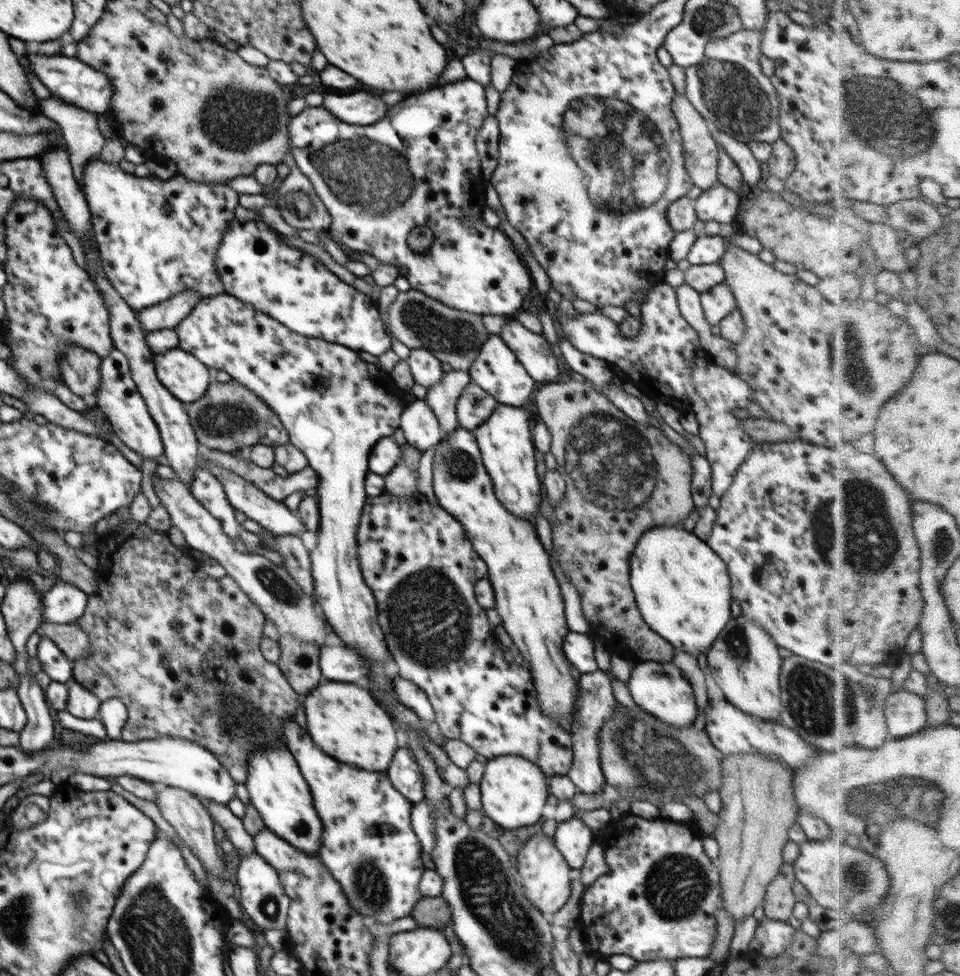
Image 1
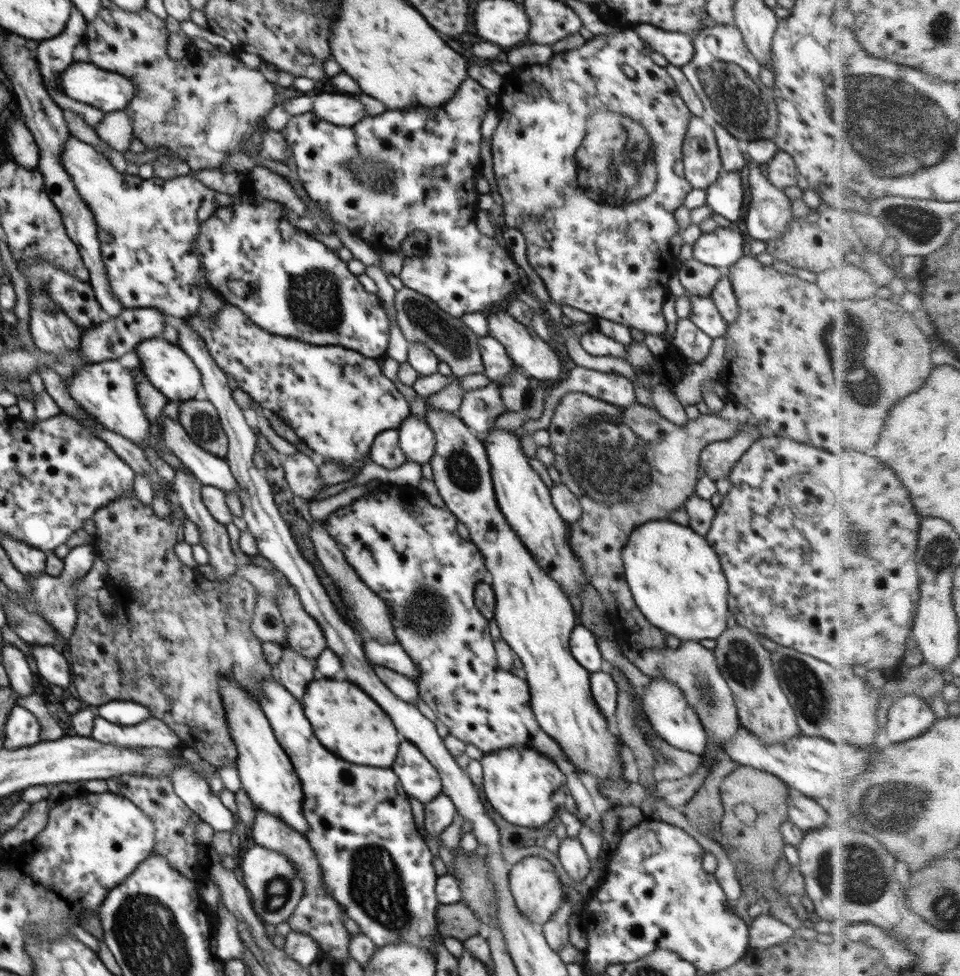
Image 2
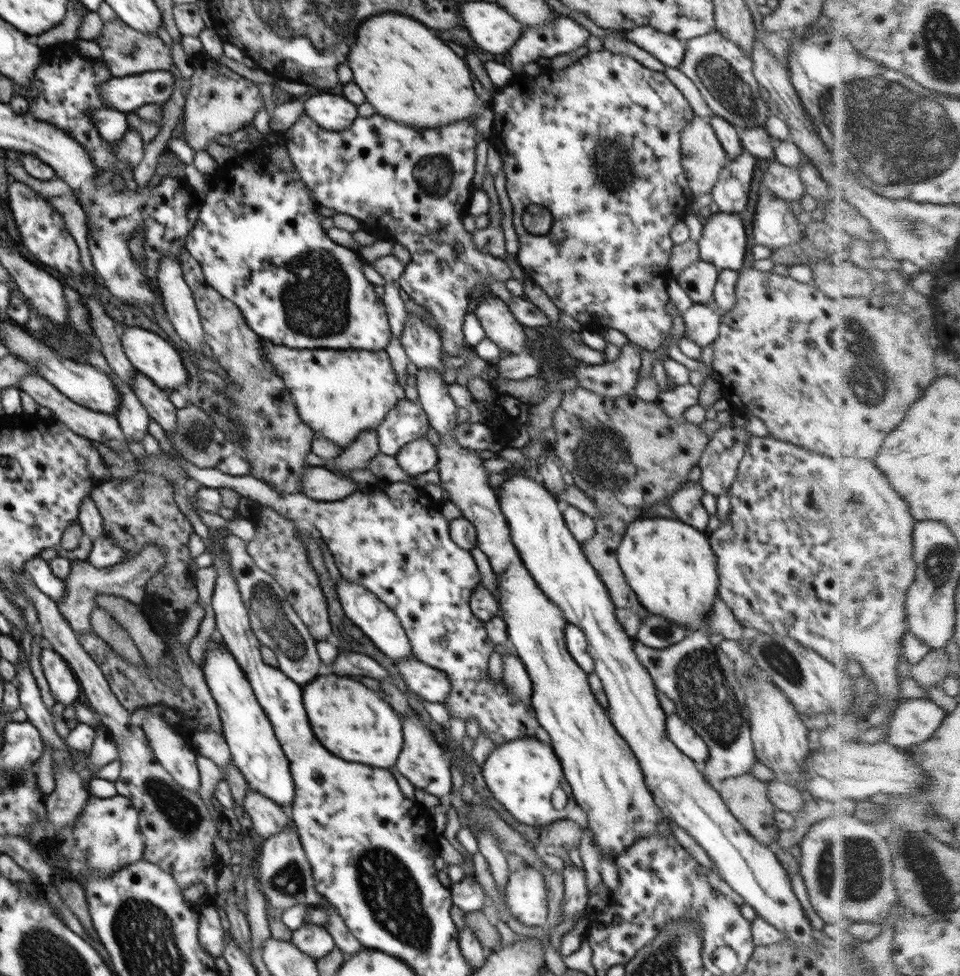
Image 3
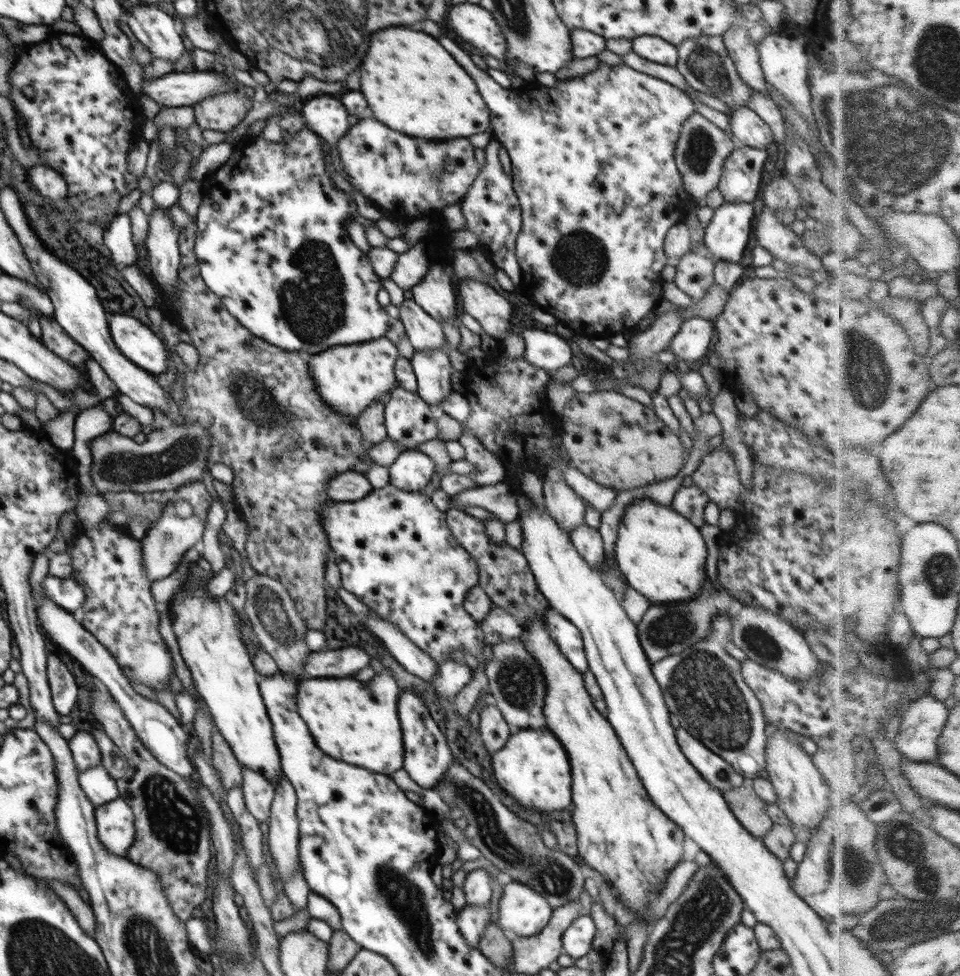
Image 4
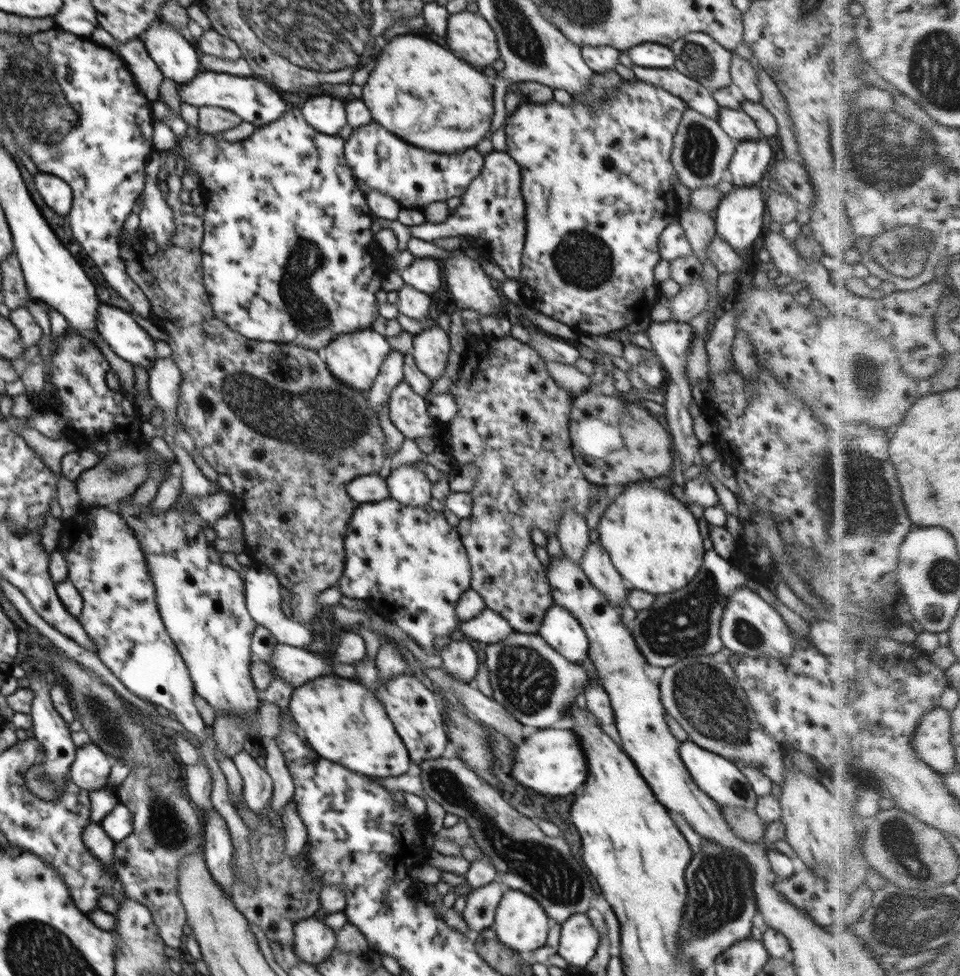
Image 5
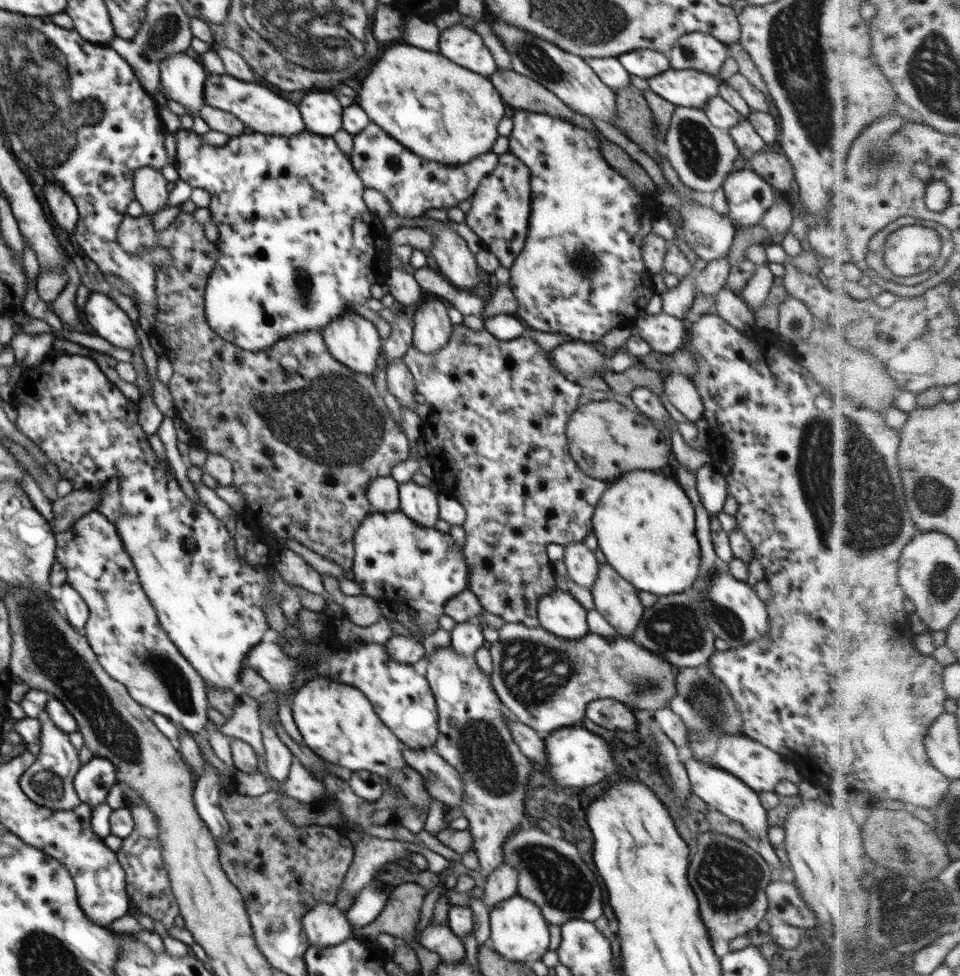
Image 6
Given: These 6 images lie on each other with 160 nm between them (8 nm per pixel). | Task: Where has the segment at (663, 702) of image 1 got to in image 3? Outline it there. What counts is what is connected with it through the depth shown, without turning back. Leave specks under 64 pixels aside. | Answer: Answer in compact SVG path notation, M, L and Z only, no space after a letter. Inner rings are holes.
M678 714L666 715L666 734L674 746L695 763L700 764L708 760L709 750L706 743Z

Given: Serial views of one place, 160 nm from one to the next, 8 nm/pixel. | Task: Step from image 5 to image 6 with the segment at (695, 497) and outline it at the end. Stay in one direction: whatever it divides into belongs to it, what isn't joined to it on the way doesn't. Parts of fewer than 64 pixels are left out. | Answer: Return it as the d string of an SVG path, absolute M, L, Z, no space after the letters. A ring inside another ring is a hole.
M710 464L697 470L697 491L708 514L718 515L726 504L727 481Z

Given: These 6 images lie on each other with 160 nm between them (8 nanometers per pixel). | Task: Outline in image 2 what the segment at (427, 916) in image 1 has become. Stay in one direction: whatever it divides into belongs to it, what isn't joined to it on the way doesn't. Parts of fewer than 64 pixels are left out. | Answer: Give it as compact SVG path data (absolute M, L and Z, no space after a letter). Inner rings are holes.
M463 902L438 905L435 909L437 916L437 931L442 936L452 936L464 941L470 936L483 933L482 924L476 913Z

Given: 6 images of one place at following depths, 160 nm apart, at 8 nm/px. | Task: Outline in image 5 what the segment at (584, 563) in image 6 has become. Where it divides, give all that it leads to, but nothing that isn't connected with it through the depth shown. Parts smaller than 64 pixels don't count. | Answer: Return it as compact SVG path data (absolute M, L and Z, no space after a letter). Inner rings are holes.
M572 510L564 511L562 514L556 536L563 554L576 566L581 566L582 557L589 545L589 528L585 517Z

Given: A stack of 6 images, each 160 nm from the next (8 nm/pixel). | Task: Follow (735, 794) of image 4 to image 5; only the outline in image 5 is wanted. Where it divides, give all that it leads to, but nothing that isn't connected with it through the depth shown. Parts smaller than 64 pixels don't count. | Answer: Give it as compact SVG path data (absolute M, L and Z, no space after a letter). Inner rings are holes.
M721 807L723 817L733 833L746 843L759 843L766 827L755 809Z

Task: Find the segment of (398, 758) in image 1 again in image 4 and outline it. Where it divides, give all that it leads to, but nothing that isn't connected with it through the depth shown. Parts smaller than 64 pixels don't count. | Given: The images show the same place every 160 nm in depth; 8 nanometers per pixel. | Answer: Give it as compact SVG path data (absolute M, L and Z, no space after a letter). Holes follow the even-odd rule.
M409 689L402 690L397 698L397 710L404 744L402 768L418 786L437 791L438 780L444 778L444 772L450 770L450 763L454 760L446 736L434 722L425 700L418 693Z

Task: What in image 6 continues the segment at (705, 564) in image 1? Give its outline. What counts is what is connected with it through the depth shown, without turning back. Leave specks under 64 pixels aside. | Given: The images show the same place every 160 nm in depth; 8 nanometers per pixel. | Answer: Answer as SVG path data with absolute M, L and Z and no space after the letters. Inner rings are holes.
M633 470L607 483L592 517L593 532L607 563L638 591L672 595L690 589L700 572L701 546L697 539L695 511L684 489L662 471Z

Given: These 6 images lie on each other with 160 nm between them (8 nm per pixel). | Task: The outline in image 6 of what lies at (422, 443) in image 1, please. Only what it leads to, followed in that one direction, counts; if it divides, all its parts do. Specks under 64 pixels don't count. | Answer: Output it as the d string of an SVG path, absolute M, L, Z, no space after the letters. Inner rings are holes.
M412 479L399 484L399 510L420 526L434 527L439 518L436 493Z

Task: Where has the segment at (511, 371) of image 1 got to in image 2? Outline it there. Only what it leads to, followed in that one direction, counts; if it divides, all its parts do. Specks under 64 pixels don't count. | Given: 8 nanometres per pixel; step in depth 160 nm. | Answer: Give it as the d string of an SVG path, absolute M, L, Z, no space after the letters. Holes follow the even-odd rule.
M490 335L479 337L478 346L480 349L481 360L484 366L484 374L490 383L500 384L500 392L506 411L508 412L522 412L526 410L527 406L527 395L530 392L530 380L528 376L523 373L516 371L516 364L512 361L512 358L508 356L504 345L498 342L495 338Z

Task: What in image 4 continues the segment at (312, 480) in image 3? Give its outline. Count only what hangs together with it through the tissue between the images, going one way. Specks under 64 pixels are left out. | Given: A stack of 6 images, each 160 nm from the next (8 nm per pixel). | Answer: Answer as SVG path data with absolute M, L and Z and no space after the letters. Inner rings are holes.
M358 471L341 472L329 482L327 493L332 501L350 502L360 500L373 491L366 474Z

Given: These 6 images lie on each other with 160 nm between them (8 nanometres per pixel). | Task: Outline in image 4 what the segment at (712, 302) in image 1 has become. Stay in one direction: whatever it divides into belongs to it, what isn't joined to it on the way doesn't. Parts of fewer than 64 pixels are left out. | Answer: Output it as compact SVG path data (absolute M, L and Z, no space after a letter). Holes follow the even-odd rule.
M702 317L686 319L680 330L670 339L667 350L676 355L676 361L692 362L708 352L710 342L716 339L713 320Z

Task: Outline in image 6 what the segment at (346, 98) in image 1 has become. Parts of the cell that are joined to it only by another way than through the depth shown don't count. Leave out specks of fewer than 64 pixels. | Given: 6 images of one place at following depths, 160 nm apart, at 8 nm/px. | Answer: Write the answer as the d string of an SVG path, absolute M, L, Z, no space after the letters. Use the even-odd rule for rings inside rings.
M312 92L300 102L305 128L320 136L332 137L342 128L343 107L334 92Z

